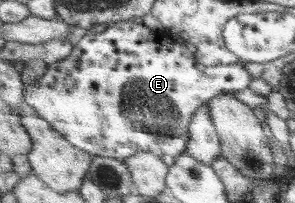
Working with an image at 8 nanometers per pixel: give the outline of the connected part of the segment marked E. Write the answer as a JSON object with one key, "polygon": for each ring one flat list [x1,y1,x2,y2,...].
{"polygon":[[130,20,112,24,101,33,87,33,69,58,49,66,41,82,26,85,25,98,44,119,67,136,68,141,95,157,115,157,124,162,139,151,147,151,178,159,187,151,192,120,199,109,215,97,248,89,254,78,244,63,210,67,200,63,197,54,186,44]]}

